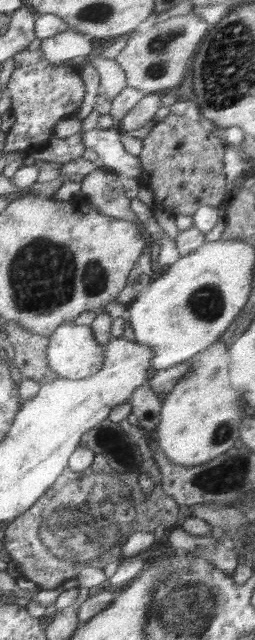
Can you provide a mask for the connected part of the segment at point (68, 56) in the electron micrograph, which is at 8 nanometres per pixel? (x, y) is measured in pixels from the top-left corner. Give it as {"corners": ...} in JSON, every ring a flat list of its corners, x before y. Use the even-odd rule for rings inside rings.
{"corners":[[74,28,52,38,43,39,41,49,53,63,74,60,74,58,92,55,95,52,91,37]]}

